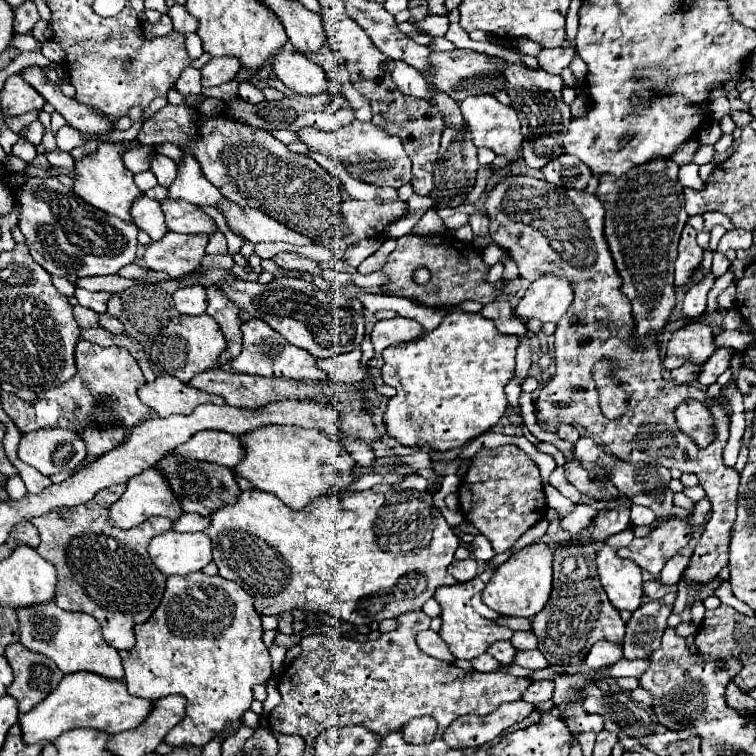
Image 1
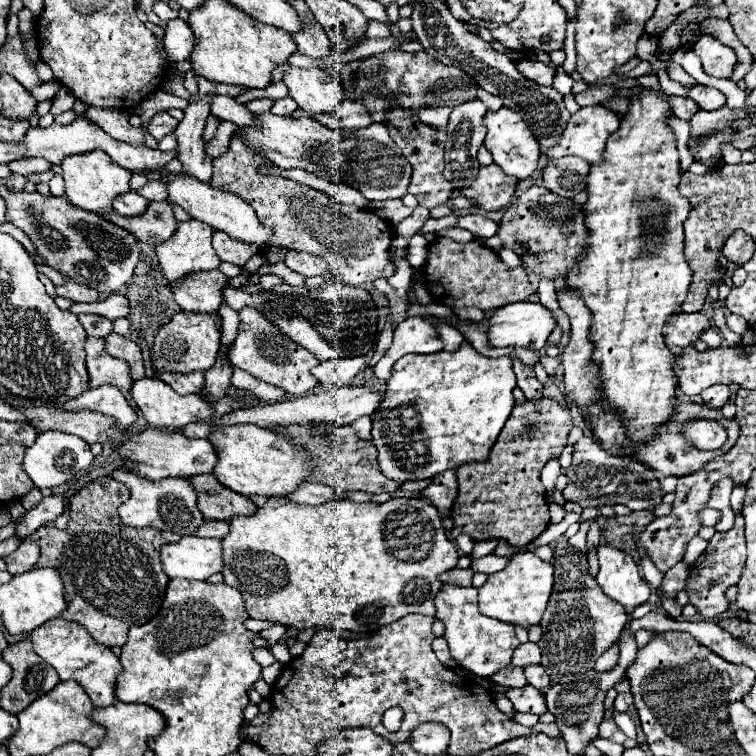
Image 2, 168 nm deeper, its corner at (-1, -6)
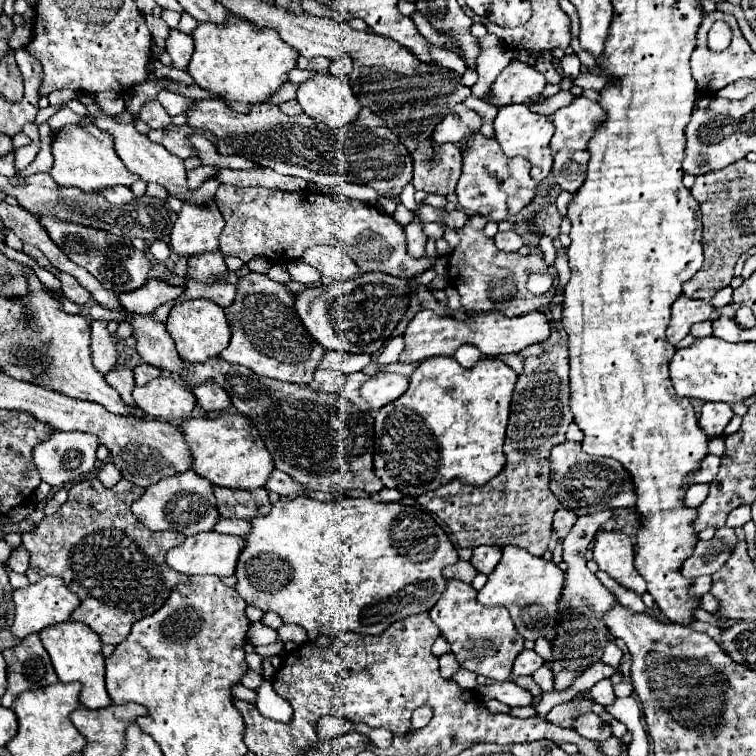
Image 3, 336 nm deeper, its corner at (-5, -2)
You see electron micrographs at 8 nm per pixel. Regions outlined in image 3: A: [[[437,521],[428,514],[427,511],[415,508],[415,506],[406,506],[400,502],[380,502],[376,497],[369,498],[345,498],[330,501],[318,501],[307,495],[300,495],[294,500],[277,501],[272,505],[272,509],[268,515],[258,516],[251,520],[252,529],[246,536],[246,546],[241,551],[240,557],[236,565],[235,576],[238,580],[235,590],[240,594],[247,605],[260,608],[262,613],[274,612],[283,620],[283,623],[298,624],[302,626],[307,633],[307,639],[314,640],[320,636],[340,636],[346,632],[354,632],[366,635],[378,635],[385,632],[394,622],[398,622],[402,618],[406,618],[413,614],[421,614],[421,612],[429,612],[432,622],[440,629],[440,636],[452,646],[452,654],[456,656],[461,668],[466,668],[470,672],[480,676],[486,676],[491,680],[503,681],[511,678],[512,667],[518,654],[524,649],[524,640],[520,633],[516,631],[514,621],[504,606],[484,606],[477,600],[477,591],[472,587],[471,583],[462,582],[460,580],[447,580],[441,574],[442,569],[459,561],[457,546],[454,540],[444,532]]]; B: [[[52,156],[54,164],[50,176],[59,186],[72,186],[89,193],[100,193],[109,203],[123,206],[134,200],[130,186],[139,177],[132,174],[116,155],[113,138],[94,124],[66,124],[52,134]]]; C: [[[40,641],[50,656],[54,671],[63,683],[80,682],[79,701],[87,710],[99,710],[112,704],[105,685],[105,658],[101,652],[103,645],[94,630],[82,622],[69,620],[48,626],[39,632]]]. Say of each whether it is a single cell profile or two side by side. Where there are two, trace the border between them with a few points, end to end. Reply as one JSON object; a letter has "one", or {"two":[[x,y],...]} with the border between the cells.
{"A":{"two":[[447,580],[442,593],[429,611]]},"B":{"two":[[129,187],[114,184],[103,188],[100,192]]},"C":"one"}

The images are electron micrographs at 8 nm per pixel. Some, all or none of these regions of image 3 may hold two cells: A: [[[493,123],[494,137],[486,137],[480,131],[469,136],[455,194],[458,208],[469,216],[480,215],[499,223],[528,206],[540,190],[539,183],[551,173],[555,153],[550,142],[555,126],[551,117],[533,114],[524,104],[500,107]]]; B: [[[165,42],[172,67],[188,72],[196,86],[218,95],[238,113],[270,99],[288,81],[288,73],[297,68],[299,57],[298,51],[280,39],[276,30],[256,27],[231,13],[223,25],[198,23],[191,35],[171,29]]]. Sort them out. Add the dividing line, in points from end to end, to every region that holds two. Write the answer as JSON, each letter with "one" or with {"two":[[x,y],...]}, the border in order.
{"A":{"two":[[495,136],[496,142],[508,156],[524,157],[530,163],[530,174],[538,183]]},"B":{"two":[[191,35],[193,49],[186,70]]}}

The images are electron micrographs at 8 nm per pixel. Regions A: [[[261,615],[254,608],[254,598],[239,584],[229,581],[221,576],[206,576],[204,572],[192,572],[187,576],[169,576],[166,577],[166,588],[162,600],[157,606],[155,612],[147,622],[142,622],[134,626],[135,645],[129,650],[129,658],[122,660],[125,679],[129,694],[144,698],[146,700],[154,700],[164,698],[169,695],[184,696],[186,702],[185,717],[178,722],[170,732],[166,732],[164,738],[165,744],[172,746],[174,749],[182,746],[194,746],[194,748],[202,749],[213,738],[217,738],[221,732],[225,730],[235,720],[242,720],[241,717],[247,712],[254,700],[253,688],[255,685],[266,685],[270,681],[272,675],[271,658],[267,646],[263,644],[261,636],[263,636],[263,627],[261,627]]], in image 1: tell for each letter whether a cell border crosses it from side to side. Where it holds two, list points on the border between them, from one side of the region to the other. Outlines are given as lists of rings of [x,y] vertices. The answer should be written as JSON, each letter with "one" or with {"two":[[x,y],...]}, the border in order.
{"A":"one"}

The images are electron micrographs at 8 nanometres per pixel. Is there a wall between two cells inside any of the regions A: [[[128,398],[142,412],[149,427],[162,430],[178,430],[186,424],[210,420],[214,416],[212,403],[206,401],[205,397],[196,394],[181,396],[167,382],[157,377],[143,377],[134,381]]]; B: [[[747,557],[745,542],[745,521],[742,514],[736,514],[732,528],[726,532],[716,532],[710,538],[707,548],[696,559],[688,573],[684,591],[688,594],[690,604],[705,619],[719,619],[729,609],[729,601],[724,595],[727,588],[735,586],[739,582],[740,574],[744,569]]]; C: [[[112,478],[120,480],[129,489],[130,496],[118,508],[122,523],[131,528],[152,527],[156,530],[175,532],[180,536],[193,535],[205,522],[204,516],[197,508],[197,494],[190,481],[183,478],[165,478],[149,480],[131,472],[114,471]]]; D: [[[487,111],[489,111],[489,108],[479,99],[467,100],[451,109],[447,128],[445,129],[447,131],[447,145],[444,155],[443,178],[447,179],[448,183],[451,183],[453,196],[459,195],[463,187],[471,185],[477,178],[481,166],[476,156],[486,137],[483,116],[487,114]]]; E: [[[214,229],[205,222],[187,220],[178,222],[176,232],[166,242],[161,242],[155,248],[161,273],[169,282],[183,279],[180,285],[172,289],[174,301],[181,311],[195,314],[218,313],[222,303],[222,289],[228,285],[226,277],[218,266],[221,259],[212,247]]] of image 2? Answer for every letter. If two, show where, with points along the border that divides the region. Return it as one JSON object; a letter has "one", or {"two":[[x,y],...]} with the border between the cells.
{"A":"one","B":"one","C":"one","D":"one","E":{"two":[[217,269],[194,271],[188,273],[183,279]]}}

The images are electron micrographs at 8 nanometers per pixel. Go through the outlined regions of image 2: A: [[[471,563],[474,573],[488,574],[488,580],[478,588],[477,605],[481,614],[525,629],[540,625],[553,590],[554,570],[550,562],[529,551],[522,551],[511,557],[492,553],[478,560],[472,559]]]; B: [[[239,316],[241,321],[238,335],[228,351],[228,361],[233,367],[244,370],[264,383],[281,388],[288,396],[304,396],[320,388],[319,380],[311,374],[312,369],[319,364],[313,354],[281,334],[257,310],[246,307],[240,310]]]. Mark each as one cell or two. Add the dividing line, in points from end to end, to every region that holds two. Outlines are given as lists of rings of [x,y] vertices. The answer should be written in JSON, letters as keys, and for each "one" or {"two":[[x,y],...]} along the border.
{"A":{"two":[[510,557],[502,569],[488,575]]},"B":"one"}

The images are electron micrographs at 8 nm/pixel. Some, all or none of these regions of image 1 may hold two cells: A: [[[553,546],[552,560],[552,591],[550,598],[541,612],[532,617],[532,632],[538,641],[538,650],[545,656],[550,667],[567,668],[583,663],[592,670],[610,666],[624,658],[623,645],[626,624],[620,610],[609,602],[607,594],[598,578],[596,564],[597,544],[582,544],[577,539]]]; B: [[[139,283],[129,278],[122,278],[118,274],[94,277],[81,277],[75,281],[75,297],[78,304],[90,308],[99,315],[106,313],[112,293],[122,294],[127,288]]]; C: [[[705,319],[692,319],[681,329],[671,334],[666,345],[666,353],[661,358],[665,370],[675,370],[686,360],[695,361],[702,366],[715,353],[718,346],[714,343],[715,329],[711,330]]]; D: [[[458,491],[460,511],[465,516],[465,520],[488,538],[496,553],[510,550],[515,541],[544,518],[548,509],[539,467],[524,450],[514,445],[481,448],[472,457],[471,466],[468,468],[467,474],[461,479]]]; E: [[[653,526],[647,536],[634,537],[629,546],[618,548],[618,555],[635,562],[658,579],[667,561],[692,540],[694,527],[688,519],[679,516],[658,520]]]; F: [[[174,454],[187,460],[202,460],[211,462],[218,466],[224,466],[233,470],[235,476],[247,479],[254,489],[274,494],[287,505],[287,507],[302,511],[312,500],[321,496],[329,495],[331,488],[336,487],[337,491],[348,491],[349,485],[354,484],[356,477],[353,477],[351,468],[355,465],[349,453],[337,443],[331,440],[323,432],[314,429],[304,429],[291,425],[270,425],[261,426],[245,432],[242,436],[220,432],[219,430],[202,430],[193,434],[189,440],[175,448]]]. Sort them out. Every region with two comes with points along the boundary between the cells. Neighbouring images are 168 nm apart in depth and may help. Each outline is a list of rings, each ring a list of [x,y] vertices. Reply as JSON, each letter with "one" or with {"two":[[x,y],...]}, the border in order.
{"A":{"two":[[621,643],[600,640],[586,654],[584,661]]},"B":{"two":[[76,287],[90,290],[105,290],[111,293]]},"C":"one","D":"one","E":"one","F":{"two":[[239,437],[243,455],[231,468]]}}

